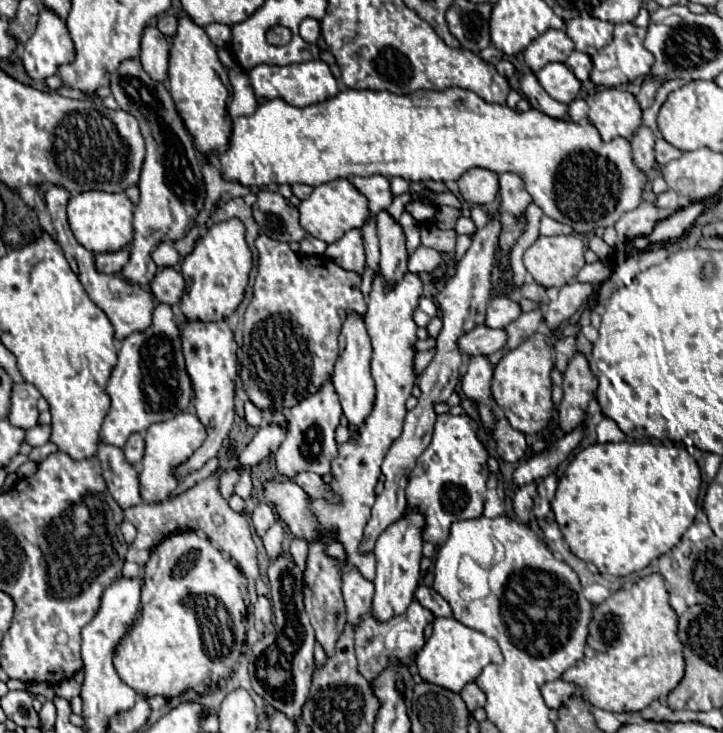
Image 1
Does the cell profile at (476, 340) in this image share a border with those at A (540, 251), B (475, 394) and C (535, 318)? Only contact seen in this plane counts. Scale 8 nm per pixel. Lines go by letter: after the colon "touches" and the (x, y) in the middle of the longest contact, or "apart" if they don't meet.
A: apart
B: touches (476, 356)
C: touches (506, 338)

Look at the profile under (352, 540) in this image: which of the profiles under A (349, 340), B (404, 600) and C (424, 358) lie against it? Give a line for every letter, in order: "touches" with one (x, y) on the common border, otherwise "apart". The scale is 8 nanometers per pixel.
A: touches (371, 376)
B: touches (375, 566)
C: touches (413, 365)

